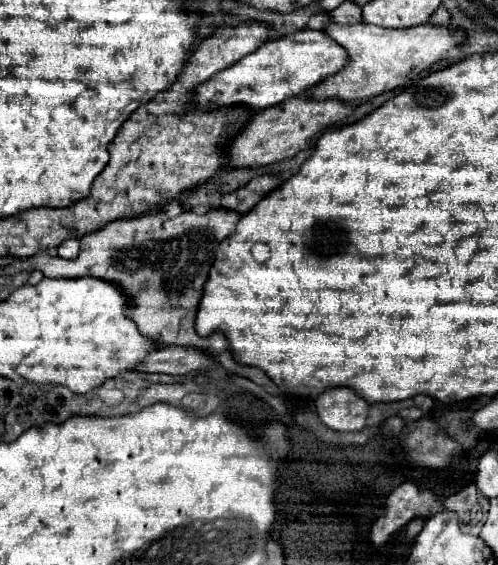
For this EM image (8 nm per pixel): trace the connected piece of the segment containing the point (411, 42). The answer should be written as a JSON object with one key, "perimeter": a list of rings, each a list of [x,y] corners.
{"perimeter":[[[330,22],[324,30],[330,32],[332,40],[338,40],[338,44],[348,50],[350,64],[342,72],[338,72],[338,76],[330,76],[330,80],[324,80],[322,84],[318,84],[318,88],[310,92],[314,92],[314,96],[338,96],[342,100],[358,102],[366,102],[386,90],[406,86],[420,72],[440,62],[450,48],[456,48],[466,40],[464,28],[434,24],[422,24],[406,30],[388,30],[364,22],[354,26],[340,26]]]}

